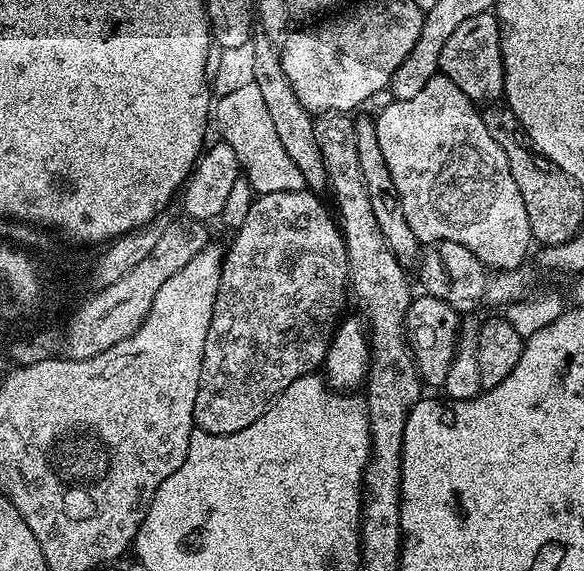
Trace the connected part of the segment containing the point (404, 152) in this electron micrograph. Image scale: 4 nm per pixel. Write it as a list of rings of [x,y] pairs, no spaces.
[[[441,73],[433,75],[416,97],[390,101],[376,115],[374,128],[376,141],[380,141],[380,153],[384,153],[384,165],[388,165],[388,173],[396,183],[400,205],[404,205],[404,217],[408,217],[408,225],[412,225],[412,233],[416,233],[418,240],[423,244],[436,241],[462,243],[494,273],[510,271],[527,262],[526,254],[532,248],[532,240],[524,197],[520,197],[520,189],[516,189],[504,149],[500,149],[492,133],[488,133],[475,100],[467,97],[456,81]]]

